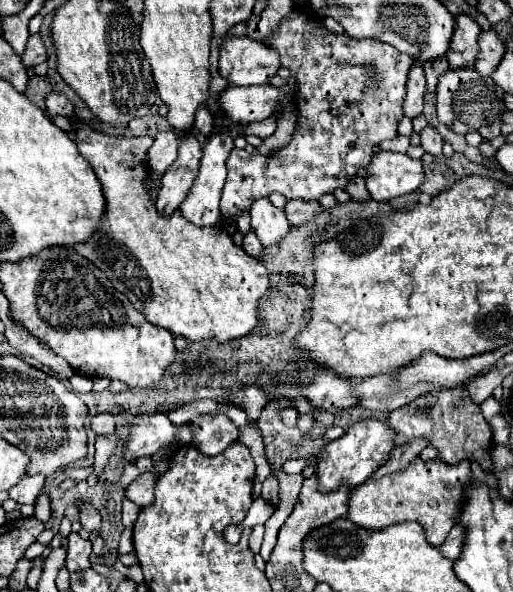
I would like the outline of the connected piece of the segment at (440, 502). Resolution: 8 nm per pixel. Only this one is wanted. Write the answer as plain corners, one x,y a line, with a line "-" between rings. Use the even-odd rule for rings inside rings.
416,457
406,469
382,479
370,479
364,485
352,489
346,517
352,523
368,529
380,529
402,521
416,521
424,527
426,541
438,547
444,543
450,527
454,525
454,519
460,511
462,487
470,481
470,475
470,461
448,465
440,459
422,461
420,457

